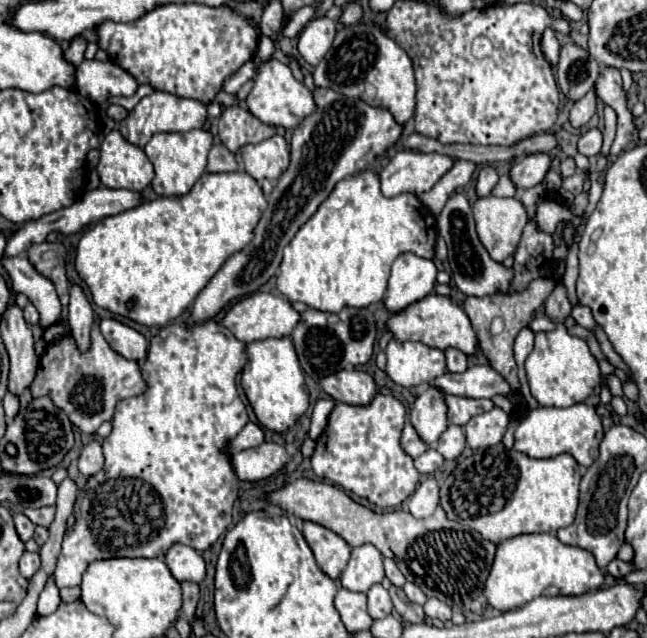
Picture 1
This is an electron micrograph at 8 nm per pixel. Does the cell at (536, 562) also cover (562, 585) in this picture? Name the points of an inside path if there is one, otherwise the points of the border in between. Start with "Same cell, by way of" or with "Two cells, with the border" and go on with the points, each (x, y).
Same cell, by way of (558, 575)

